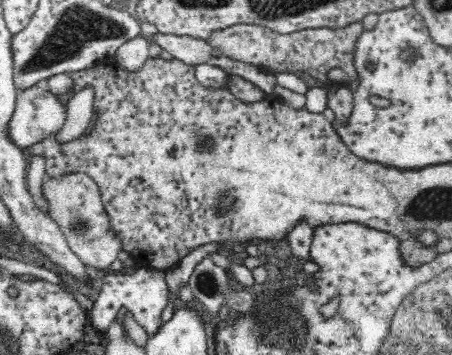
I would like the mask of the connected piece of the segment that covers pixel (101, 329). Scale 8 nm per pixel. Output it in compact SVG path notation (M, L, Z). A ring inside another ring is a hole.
M142 265L141 268L123 273L107 273L93 308L88 311L89 324L98 335L107 335L112 321L122 307L130 310L140 325L152 335L163 323L161 314L168 305L168 283L166 272L150 265Z

